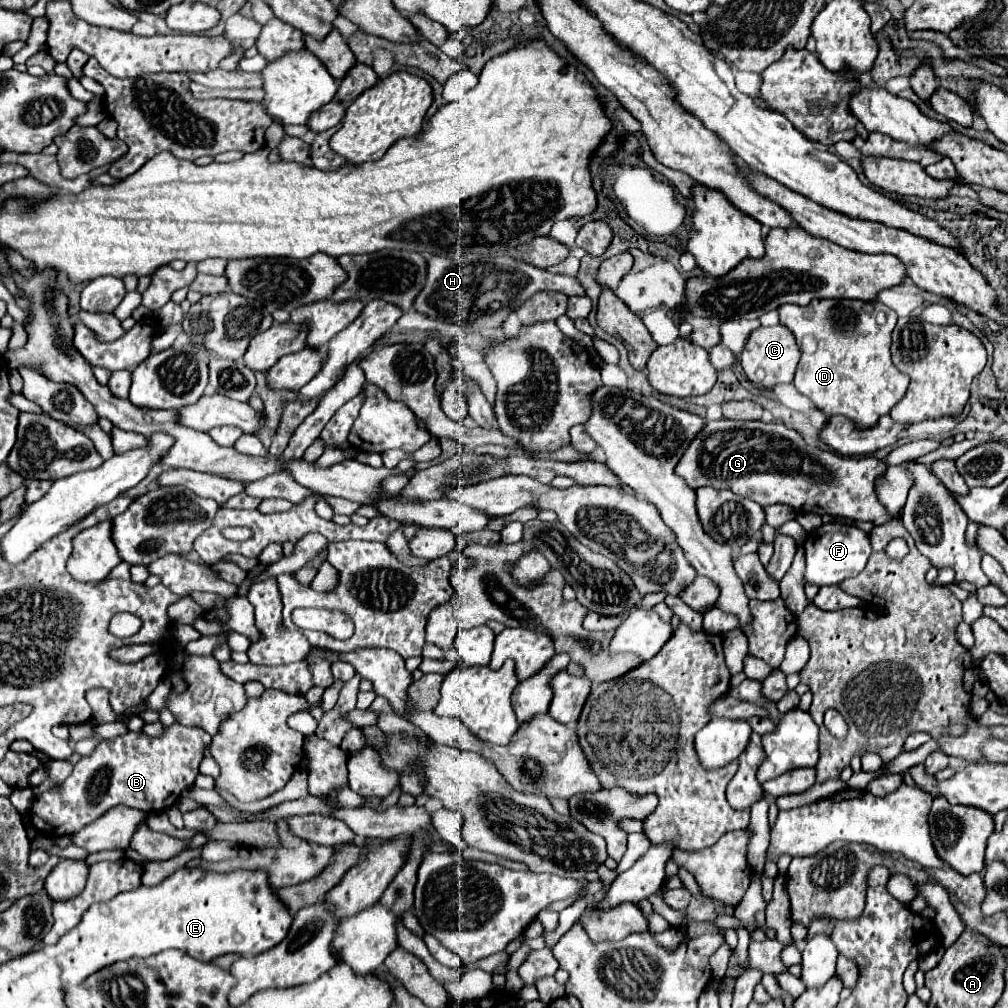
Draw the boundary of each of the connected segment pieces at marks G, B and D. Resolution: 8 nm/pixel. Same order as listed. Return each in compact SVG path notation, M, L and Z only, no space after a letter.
M717 420L707 422L707 426L697 434L697 438L689 444L687 452L677 464L677 474L691 486L713 486L727 488L733 494L747 496L749 500L767 506L767 504L787 504L797 512L817 510L829 516L843 516L851 520L865 520L873 526L885 524L889 518L899 518L899 514L889 514L885 506L881 506L875 494L875 480L885 474L887 466L873 458L849 458L839 456L831 450L821 450L817 446L809 446L803 436L785 424L765 424L765 422L741 422L741 420Z
M181 724L165 726L159 738L127 732L113 740L101 740L89 756L75 764L75 770L59 788L35 796L29 812L31 824L39 834L59 838L81 830L119 804L145 812L165 810L179 800L185 788L193 786L209 742L211 736L205 730Z
M811 300L807 306L785 304L779 308L779 322L793 332L803 352L793 384L825 414L843 414L851 418L859 428L869 428L877 424L881 414L889 414L889 410L905 396L909 376L893 366L889 352L891 332L897 324L897 314L885 304L861 300Z

